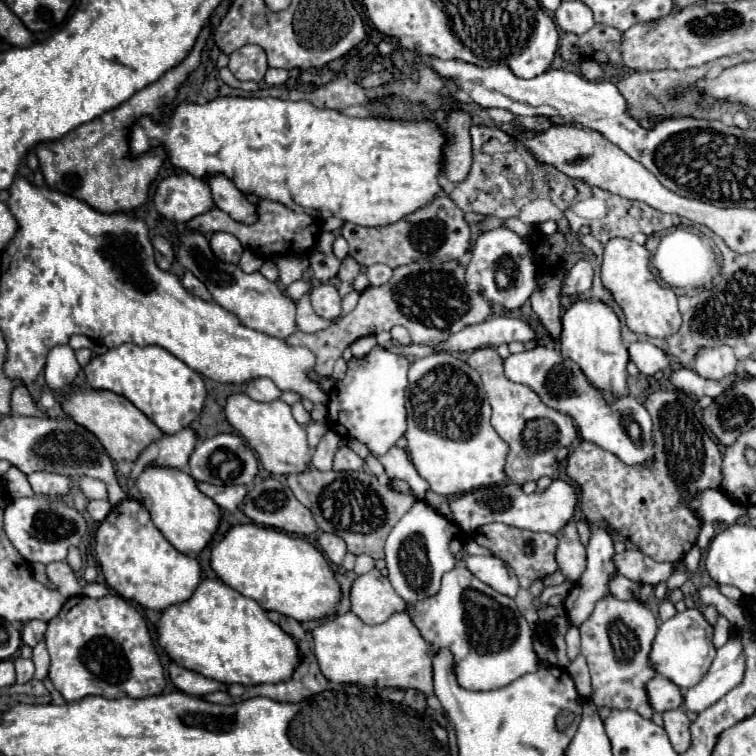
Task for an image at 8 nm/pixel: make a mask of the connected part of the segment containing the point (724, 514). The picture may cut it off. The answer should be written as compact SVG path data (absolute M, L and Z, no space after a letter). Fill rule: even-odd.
M708 489L708 491L700 493L698 497L694 497L690 501L690 507L698 513L702 523L720 521L720 523L732 525L732 523L736 523L746 513L744 507L734 503L720 489Z

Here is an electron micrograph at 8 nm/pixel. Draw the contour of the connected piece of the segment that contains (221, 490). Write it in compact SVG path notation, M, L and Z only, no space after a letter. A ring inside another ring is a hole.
M198 483L198 487L200 487L200 491L204 491L204 495L214 499L216 505L220 505L222 509L228 509L228 511L234 511L234 507L242 507L244 497L248 493L246 485L212 487L210 483Z

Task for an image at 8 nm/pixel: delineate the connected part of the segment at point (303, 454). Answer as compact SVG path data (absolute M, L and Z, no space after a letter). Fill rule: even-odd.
M232 393L226 399L224 413L228 423L248 441L248 445L258 453L262 465L272 475L290 475L300 473L308 467L310 449L306 443L306 431L292 417L290 405L282 399L270 403L258 403L250 399L246 393Z

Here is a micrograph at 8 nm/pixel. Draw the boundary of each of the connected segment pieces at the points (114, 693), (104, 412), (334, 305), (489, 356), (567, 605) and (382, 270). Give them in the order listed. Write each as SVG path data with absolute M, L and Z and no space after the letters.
M108 593L106 597L100 599L78 595L78 601L76 597L70 597L60 609L60 613L52 621L48 621L46 645L50 653L50 679L66 701L78 701L88 695L100 695L108 699L118 699L118 697L142 699L150 695L160 695L166 685L164 669L152 645L144 619L120 595Z
M78 387L64 397L62 409L70 419L96 435L114 461L136 461L142 449L152 443L152 439L160 439L162 435L162 431L140 409L136 409L126 397L112 391Z
M320 283L310 293L314 311L324 319L336 319L340 315L340 295L332 283Z
M494 347L476 349L470 355L468 365L480 373L488 401L492 405L492 427L510 447L510 453L506 457L508 481L524 485L526 481L538 481L542 475L558 475L558 447L570 447L578 437L572 417L560 415L558 411L552 411L544 403L540 403L540 397L530 387L506 379L502 369L502 357Z
M590 529L590 543L586 547L586 553L586 571L564 599L564 611L570 623L576 627L580 627L580 623L584 623L588 615L592 615L596 601L610 593L608 581L616 575L616 567L612 567L614 547L608 529Z
M382 263L370 265L368 271L366 271L366 275L368 275L372 287L380 287L380 285L388 283L388 279L392 277L392 273L394 273L394 271L392 271L388 265L382 265Z

